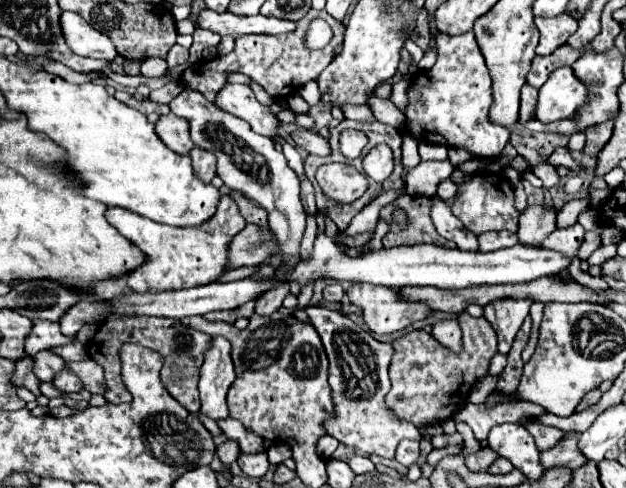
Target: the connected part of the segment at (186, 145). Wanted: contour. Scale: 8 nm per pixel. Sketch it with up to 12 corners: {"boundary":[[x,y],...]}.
{"boundary":[[173,113],[157,121],[155,133],[169,149],[189,155],[189,123]]}

